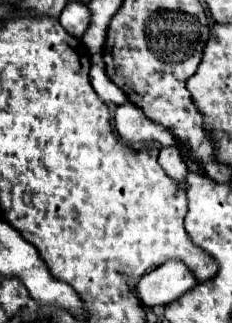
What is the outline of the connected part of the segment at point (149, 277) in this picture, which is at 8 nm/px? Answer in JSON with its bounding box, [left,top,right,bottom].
[137,260,195,306]

